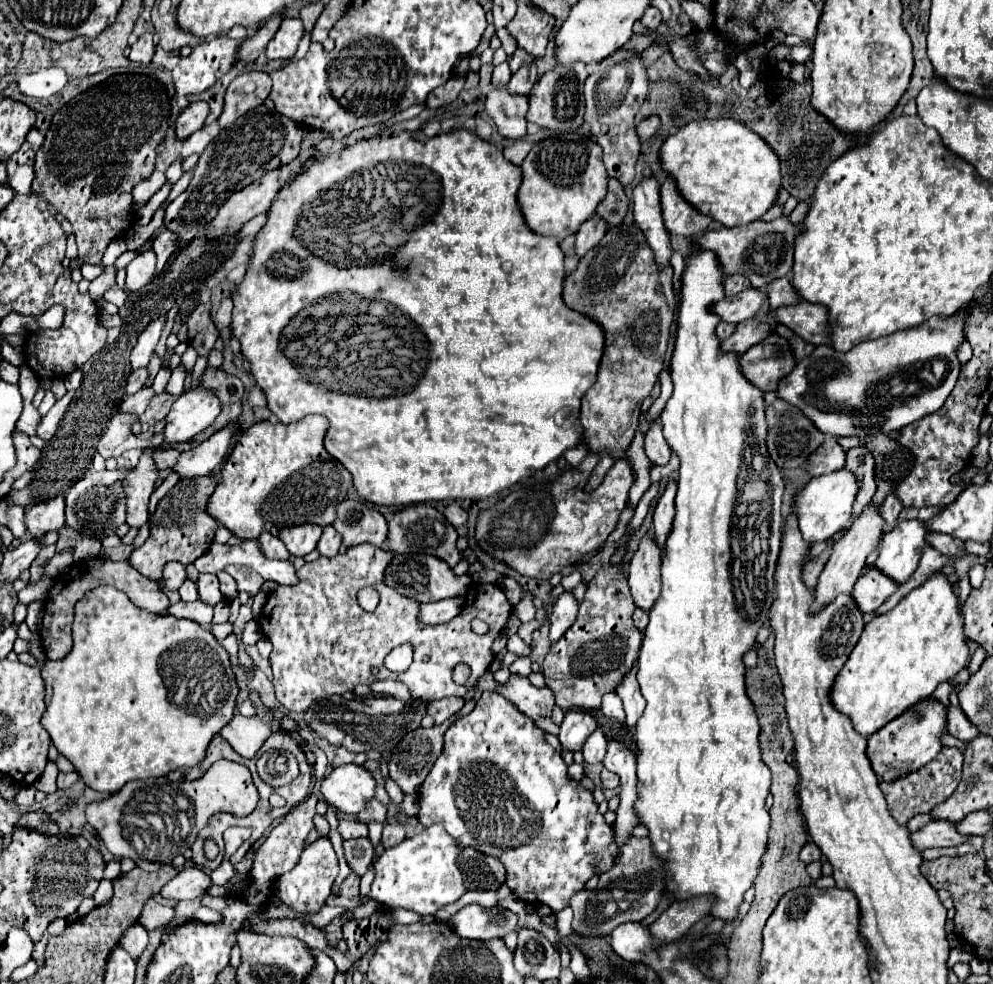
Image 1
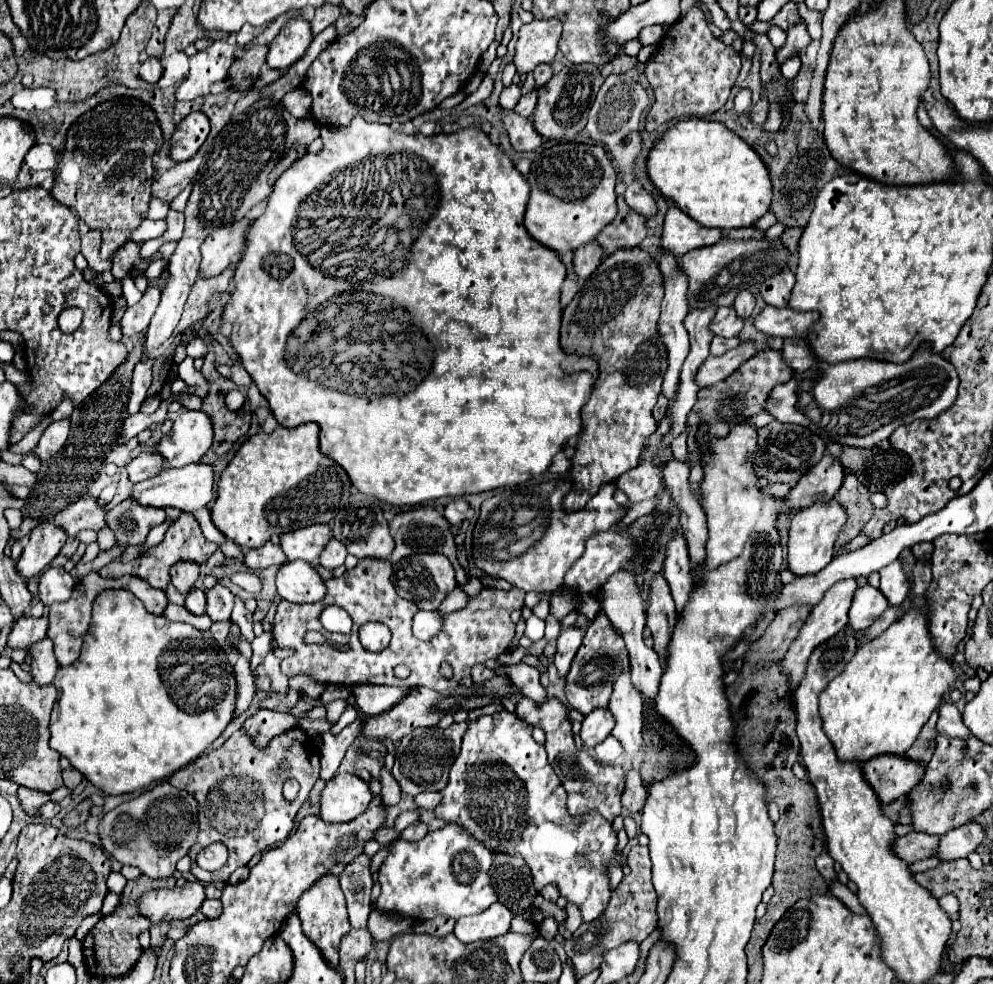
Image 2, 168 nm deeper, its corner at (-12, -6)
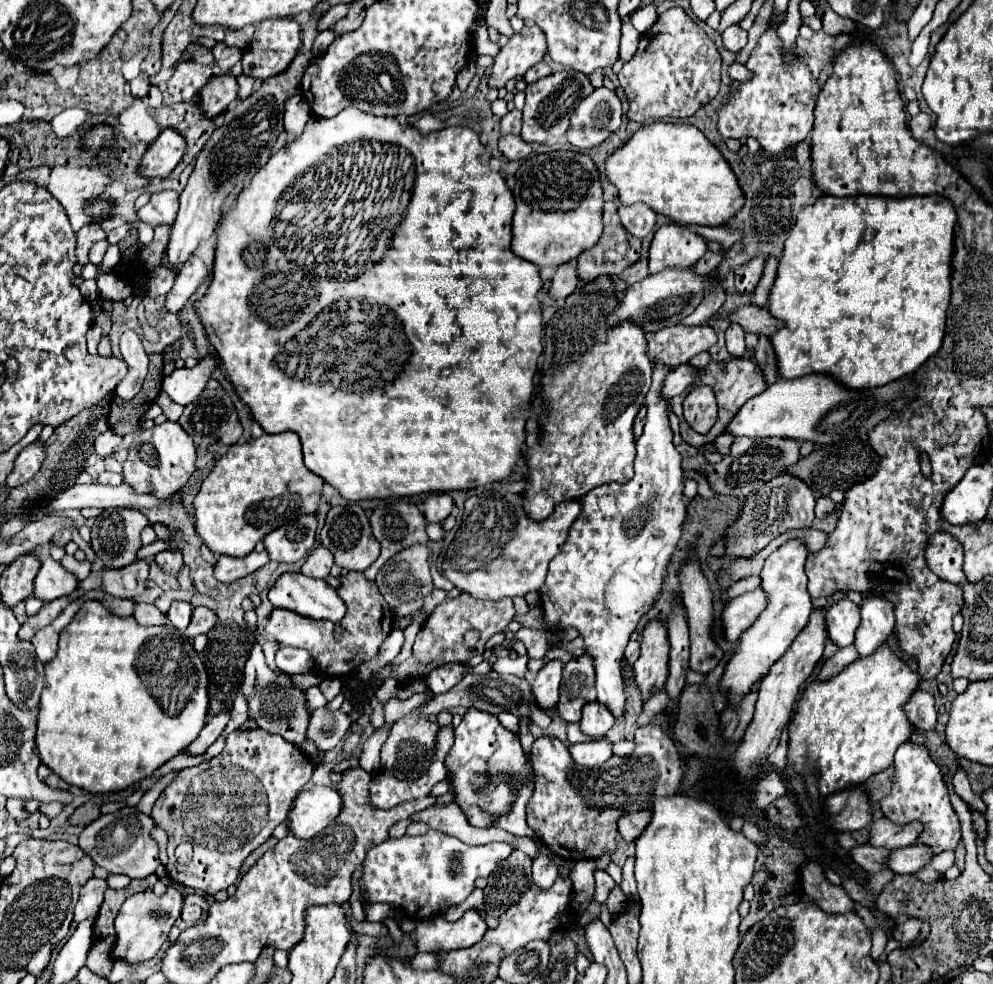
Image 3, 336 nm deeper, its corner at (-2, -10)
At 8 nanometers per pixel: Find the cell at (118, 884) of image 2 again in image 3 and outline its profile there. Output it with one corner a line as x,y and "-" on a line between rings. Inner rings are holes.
92,877
92,879
82,887
80,899
78,899
78,903
76,903
74,921
72,921
70,931
74,931
76,925
80,925
84,919
92,919
92,915
98,913
106,889
108,889
106,879
96,879
96,877

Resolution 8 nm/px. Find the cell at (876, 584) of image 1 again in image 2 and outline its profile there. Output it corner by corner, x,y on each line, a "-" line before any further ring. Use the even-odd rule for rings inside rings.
858,587
852,599
852,607
848,611
848,627
852,631
864,631
868,629
884,611
888,609
888,603
884,601
884,595
870,587

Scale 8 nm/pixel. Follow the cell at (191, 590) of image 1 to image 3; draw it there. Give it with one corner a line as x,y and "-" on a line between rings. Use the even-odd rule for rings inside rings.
174,601
170,611
168,611
168,619
174,627
178,629
186,629
190,623
190,615
192,615
192,605
188,601

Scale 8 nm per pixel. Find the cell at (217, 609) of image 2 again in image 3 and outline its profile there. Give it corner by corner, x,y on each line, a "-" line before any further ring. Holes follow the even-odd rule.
204,605
194,607
194,611
192,611
192,621
190,621
190,625
186,627
184,635
186,635
188,639
194,639
196,635
210,631
216,623
218,623
218,615
216,615
214,609
204,607

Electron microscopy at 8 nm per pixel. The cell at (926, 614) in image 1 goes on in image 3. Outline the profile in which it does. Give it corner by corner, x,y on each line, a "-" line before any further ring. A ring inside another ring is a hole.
882,643
868,659
856,659
850,663
842,673
828,681
812,681
806,691
802,693
798,701
796,715
792,717
792,723
788,727
788,759
794,763
794,769
804,777
808,771
804,765
804,753
810,757
808,767
816,769
820,773
820,795
826,797
830,793
836,793
852,783
864,783
870,775
884,771
888,765
892,765
896,749
910,741
914,733
914,725
908,719
904,705
916,693
920,683
920,675
912,671
886,643

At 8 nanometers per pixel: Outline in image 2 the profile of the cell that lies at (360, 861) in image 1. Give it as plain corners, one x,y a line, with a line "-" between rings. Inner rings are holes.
362,853
358,863
346,865
346,871
340,875
340,887
346,897
346,907
350,915
350,925
354,929
366,927
368,915
372,911
370,891
372,891
372,875
370,875
370,859

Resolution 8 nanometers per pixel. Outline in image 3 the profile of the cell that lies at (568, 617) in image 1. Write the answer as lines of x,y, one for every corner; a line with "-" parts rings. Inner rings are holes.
560,659
546,661
532,683
532,693
542,709
550,709
558,703
558,685
560,685
562,665
564,663

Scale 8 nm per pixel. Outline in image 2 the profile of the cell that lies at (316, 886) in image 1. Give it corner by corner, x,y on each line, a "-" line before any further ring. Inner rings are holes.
326,875
326,879
320,879
318,883
314,883
314,887
310,887
310,891
306,891
306,895
302,895
302,899
298,901
298,917
302,921
304,935
320,949
324,961
330,967
338,967
340,939
350,931
346,903
344,903
342,889
338,887
338,879
334,879
332,875

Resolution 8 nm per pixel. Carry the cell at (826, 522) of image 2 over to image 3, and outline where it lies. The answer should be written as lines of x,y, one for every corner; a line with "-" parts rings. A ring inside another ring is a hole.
790,539
784,545
780,545
766,559
764,569
760,571
760,577
762,577
762,589
768,593
770,605
766,611
762,611
758,621
742,633
740,645
738,645
736,653
732,655
728,667
724,671
720,687
728,693
730,703
738,705
742,695
746,695
750,691
750,687
760,677
766,675
770,665
786,653
786,649
796,639
796,635
806,627
810,611
812,611
810,595
806,591
808,577
804,571
804,563
808,559
808,553
810,551
808,551
804,539

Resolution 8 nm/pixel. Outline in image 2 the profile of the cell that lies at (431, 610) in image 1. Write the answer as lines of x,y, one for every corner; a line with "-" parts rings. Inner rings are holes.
418,611
412,619
412,633
422,641
432,639
434,633
438,633
438,627
442,627
442,615
436,611

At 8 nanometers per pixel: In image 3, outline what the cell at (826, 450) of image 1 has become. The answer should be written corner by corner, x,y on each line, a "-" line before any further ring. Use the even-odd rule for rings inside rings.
780,475
758,491
752,491
746,501
742,515
736,523
732,523
724,535
724,549
726,557
738,559
738,557
750,557
758,553
762,547
766,547
774,537
788,529
806,529
814,521
814,507
816,507
816,495
814,491
794,475

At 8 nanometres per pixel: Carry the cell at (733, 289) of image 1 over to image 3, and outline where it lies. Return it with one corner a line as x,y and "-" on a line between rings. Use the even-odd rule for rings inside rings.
730,323
730,327
726,329
726,347
736,357
742,357
746,353
746,347
744,347
744,329
740,325

